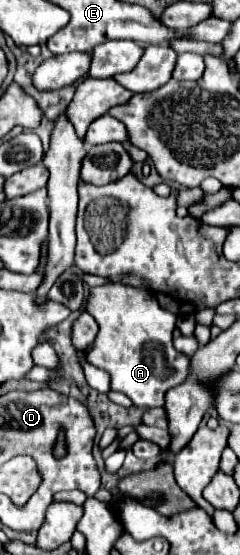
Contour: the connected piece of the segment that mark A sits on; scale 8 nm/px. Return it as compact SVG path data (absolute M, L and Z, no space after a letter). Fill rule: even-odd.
M119 284L93 286L89 290L85 310L99 324L99 332L93 340L93 348L87 352L87 362L105 370L111 376L111 390L117 390L129 396L135 406L143 406L143 408L163 406L165 392L181 384L189 374L189 358L185 354L179 354L173 348L172 330L176 328L177 316L161 308L157 304L157 298L149 290L119 286Z

